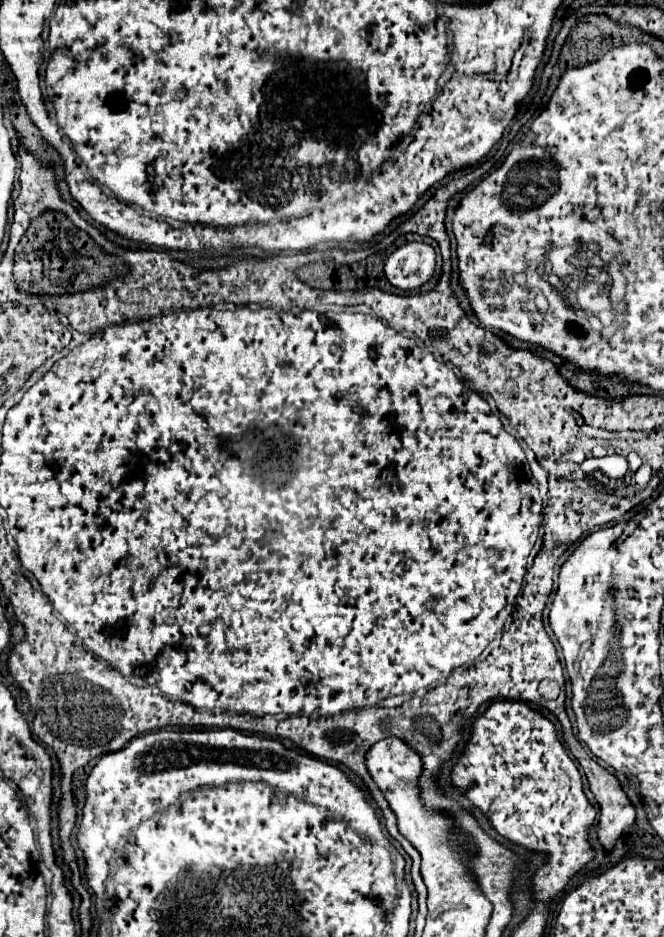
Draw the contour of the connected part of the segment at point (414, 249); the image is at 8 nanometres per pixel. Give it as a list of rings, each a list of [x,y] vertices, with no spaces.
[[[413,241],[397,247],[385,261],[385,277],[397,289],[421,287],[435,269],[435,251],[431,245]]]

